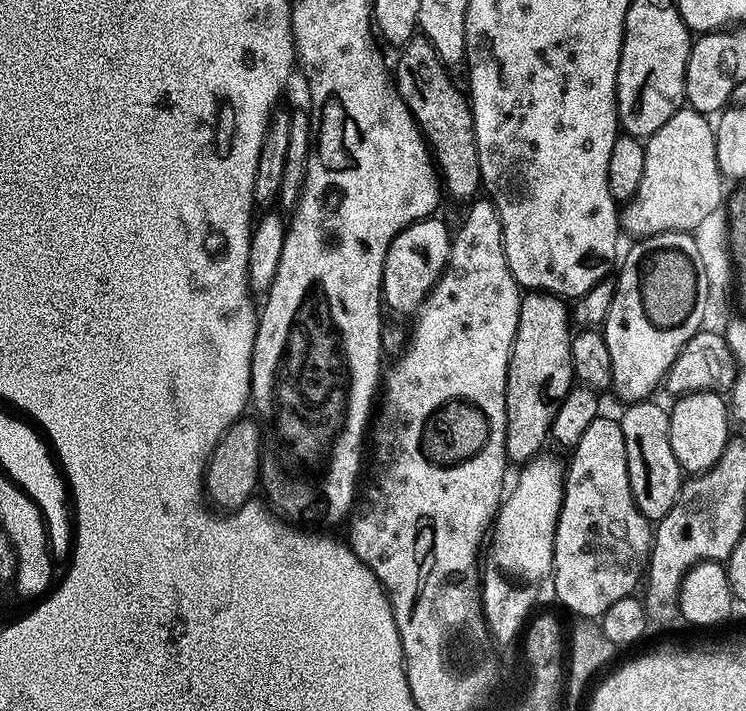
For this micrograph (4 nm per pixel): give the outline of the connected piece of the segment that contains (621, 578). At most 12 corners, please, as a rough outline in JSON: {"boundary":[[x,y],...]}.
{"boundary":[[619,419],[566,460],[550,585],[576,618],[633,595],[654,528]]}

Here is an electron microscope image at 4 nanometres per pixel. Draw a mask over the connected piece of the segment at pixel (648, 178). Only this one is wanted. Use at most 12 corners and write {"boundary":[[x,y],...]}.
{"boundary":[[687,106],[644,144],[632,238],[691,233],[721,207],[709,117]]}

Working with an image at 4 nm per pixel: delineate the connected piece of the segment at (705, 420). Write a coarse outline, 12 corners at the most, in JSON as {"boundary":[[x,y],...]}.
{"boundary":[[719,392],[670,404],[672,454],[699,475],[724,453],[730,404]]}

